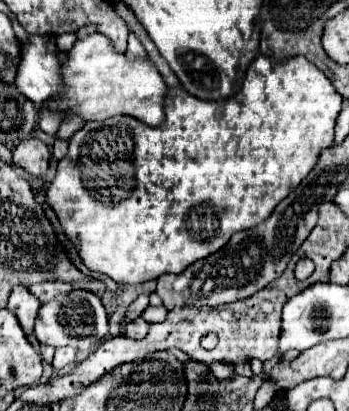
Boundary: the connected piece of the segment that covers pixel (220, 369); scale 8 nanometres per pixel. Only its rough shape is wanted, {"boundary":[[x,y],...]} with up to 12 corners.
{"boundary":[[221,362],[208,365],[210,372],[217,380],[230,378],[234,367]]}

